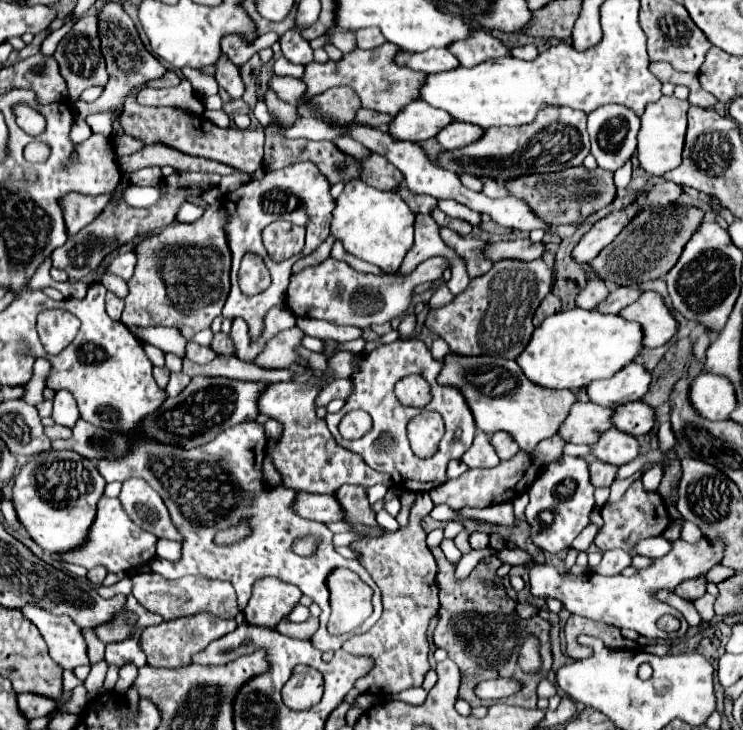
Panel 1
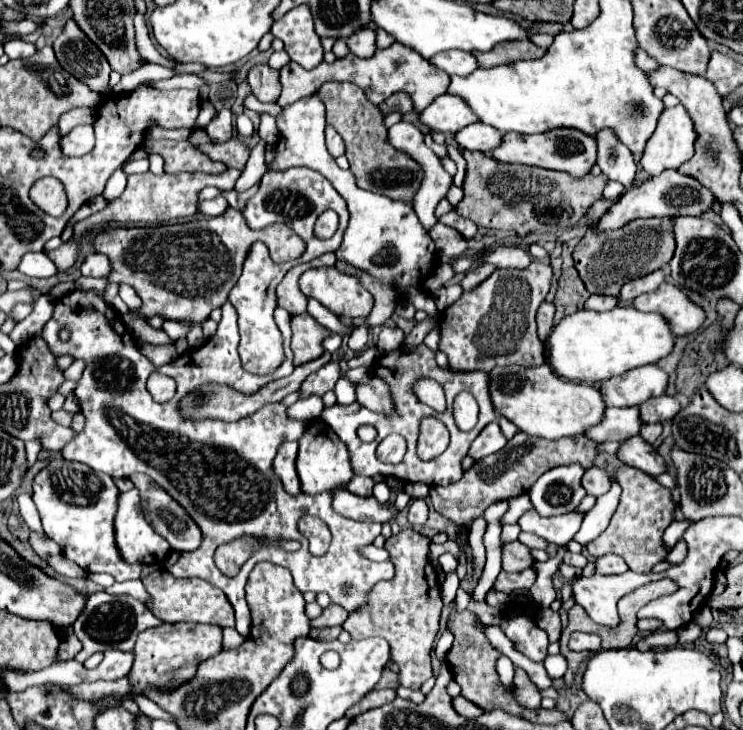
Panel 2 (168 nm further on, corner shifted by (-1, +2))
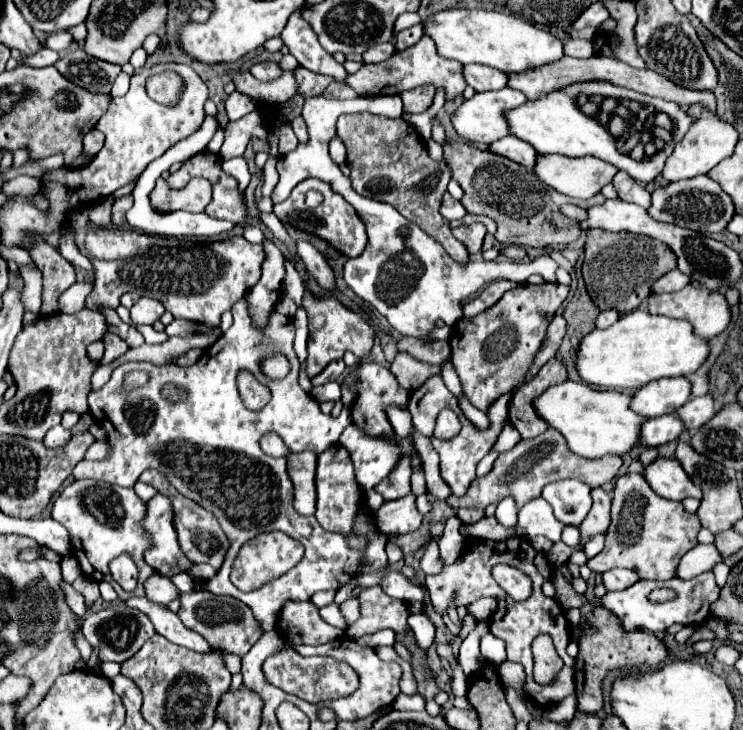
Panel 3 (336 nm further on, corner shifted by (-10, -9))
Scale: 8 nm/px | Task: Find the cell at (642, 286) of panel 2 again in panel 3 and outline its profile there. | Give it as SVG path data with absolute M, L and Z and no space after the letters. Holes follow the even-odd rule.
M676 268L676 270L672 270L672 272L664 274L660 280L656 280L656 282L654 282L654 286L652 286L652 294L678 292L678 290L682 290L688 282L690 282L690 278L688 278L688 276L684 276L684 274Z

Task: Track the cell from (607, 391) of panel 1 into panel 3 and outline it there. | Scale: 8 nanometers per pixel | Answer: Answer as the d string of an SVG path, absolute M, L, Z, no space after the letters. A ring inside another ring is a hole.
M660 378L644 384L632 394L630 408L644 418L658 418L680 408L690 396L686 378Z

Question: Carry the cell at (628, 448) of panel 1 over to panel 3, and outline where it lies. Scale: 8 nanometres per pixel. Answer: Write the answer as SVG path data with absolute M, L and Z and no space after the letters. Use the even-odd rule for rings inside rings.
M658 456L654 462L644 466L644 478L652 486L652 490L668 500L684 500L688 496L700 498L700 488L688 480L684 468L676 458Z

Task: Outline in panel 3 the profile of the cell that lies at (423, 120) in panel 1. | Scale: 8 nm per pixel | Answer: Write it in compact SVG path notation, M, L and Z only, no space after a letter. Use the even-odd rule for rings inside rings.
M502 88L496 92L480 92L474 94L470 100L464 100L450 116L454 130L458 132L458 136L462 136L468 142L474 144L490 144L494 140L504 138L508 132L508 124L504 124L504 110L508 108L516 108L520 104L524 104L524 94L516 92L512 88Z

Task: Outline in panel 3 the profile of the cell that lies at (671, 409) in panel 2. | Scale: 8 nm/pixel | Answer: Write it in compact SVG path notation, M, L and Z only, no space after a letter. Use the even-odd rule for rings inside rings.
M710 396L692 398L684 406L680 406L676 410L676 414L682 420L682 424L686 426L686 430L696 430L696 428L700 428L700 424L708 422L716 414L714 400Z

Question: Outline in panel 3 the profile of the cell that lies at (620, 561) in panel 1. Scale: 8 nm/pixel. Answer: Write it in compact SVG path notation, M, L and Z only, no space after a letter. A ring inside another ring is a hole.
M614 568L602 574L602 582L606 590L624 590L632 584L636 584L640 578L634 570L624 570L624 568Z

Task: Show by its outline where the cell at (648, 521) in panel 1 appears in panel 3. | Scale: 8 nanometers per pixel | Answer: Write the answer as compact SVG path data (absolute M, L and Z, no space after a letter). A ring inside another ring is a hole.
M628 472L616 480L606 546L600 554L588 560L588 568L600 574L612 568L630 568L644 580L670 580L676 574L680 558L698 544L698 530L700 520L696 514L686 512L680 502L656 496L642 474Z

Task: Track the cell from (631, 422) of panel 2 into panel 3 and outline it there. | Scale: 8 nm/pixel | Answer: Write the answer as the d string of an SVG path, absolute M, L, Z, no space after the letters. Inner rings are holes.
M666 414L660 418L646 420L640 428L640 446L660 446L670 440L676 440L684 426L676 414Z

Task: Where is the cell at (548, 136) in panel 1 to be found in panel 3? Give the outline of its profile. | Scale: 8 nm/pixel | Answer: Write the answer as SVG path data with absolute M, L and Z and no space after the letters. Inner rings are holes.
M538 154L536 164L534 164L534 174L540 180L544 180L548 186L556 188L558 192L562 192L570 198L582 198L582 200L588 200L596 192L600 192L602 186L606 186L616 172L618 170L612 164L608 164L604 160L596 160L594 156L570 158L570 156L560 156L560 154Z

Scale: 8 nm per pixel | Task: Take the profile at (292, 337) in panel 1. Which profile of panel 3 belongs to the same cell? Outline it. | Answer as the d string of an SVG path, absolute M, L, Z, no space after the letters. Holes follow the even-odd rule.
M304 296L304 306L308 312L308 358L306 358L306 374L308 378L314 378L318 372L322 372L332 360L338 360L344 356L346 350L354 352L356 356L364 356L370 352L374 342L372 328L354 312L344 308L334 298L316 298L316 296Z

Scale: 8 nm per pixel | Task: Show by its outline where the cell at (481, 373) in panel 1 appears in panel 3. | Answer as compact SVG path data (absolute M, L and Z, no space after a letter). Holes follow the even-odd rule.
M562 382L544 390L532 404L536 414L566 438L572 452L584 458L600 458L606 454L622 456L638 444L644 418L630 410L630 398L616 390L596 390L584 382Z

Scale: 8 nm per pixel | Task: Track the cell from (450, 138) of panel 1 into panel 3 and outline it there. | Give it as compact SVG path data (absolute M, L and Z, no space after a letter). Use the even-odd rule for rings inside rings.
M506 136L506 138L500 138L500 140L492 142L488 146L488 150L492 154L504 156L504 158L508 158L512 162L518 162L518 164L522 164L526 168L532 168L534 158L536 158L536 150L528 142L516 140L514 136Z

